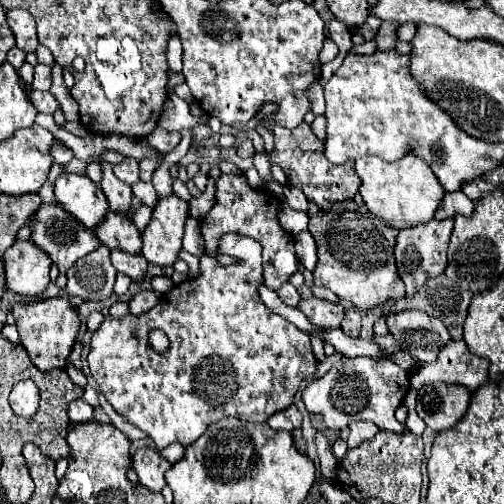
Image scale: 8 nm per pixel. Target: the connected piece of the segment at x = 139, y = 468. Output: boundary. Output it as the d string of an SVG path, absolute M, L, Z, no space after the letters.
M140 448L132 456L134 472L138 474L138 480L152 492L162 492L166 486L164 472L172 466L158 450L154 448Z

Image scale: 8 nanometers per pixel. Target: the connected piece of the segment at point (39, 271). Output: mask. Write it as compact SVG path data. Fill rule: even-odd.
M28 240L14 242L4 252L6 288L12 294L36 298L50 282L50 258Z

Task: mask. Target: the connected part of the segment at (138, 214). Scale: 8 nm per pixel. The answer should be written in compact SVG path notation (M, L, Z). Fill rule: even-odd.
M140 206L140 208L132 214L132 222L134 222L134 226L136 226L140 232L146 228L148 220L150 220L150 206Z

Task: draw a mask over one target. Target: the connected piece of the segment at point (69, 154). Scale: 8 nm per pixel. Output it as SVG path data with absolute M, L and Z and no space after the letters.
M55 140L52 146L52 156L54 156L54 160L56 160L57 163L63 165L66 165L74 158L72 150L68 150L68 147L58 140Z

